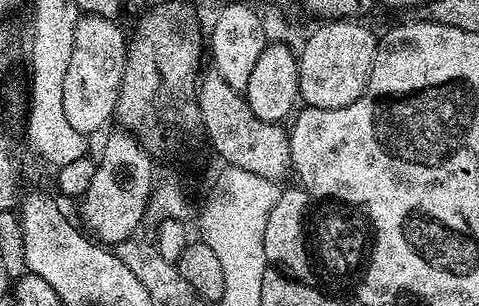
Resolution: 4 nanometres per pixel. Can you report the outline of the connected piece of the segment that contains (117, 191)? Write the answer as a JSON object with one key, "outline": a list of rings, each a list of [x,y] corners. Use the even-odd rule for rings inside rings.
{"outline":[[[120,128],[114,130],[114,134],[101,146],[101,158],[95,168],[95,177],[91,179],[85,197],[79,202],[81,218],[86,226],[84,229],[102,244],[128,242],[136,235],[133,233],[141,217],[146,217],[149,198],[155,187],[154,159],[141,147],[136,136]]]}

